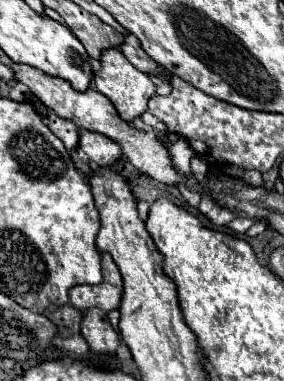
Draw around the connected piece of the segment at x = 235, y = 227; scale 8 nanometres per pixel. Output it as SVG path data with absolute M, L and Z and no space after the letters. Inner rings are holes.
M237 217L237 219L233 219L227 227L229 227L231 231L235 231L235 233L247 233L247 229L249 229L253 223L257 223L257 221L245 219L245 217Z

